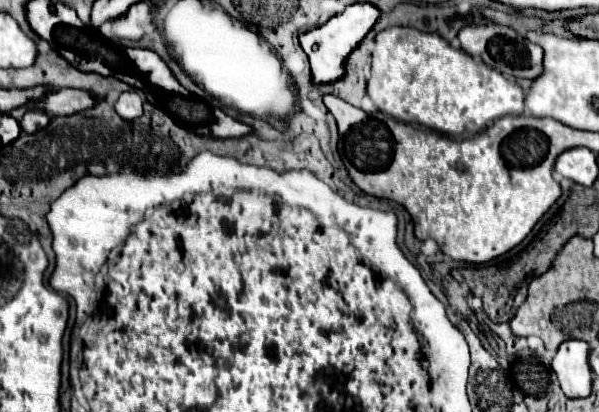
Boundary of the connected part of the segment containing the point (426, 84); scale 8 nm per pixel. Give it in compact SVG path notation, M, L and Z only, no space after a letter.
M390 26L376 34L368 96L380 110L398 120L418 122L448 134L478 132L500 116L524 114L524 90L518 84L506 80L500 72L492 68L474 62L474 58L466 52L454 50L442 36L432 32L420 32L408 26Z

